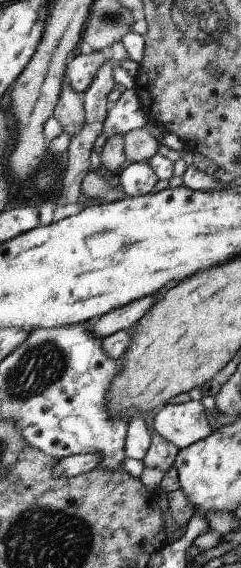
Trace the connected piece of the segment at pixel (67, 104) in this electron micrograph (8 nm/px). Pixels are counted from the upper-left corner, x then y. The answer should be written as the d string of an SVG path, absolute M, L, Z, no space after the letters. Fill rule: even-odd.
M66 80L62 83L62 91L60 91L53 116L62 125L63 131L66 131L70 139L84 127L86 115L84 115L83 93L76 93L72 87L68 87Z

